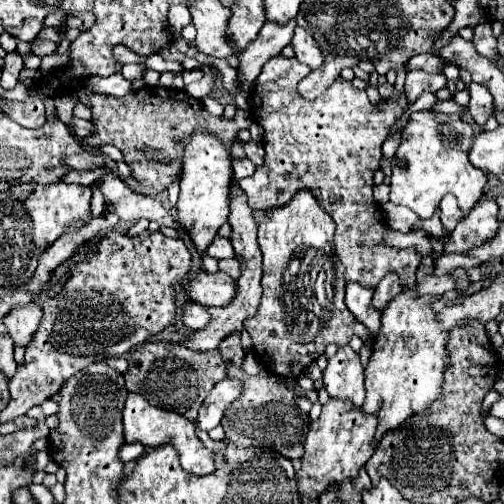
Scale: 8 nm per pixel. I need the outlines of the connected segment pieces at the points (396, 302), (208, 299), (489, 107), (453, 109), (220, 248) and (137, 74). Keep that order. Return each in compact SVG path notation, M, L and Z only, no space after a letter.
M403 289L403 293L387 305L381 317L381 331L375 337L373 353L365 371L367 397L361 411L377 417L377 435L373 439L375 447L385 433L399 429L405 419L425 411L441 393L449 333L437 321L431 305L419 303L417 297L415 289Z
M199 271L193 279L189 279L183 291L189 301L205 305L205 307L227 305L235 293L235 281L221 271L217 273Z
M471 83L469 85L471 91L471 103L469 103L469 113L473 115L477 125L485 125L485 121L489 119L489 115L493 113L493 99L487 97L487 89L483 85Z
M449 99L449 101L437 101L437 103L431 107L431 111L441 111L441 113L461 113L463 107L461 107L457 101Z
M217 235L213 239L213 243L207 249L207 255L209 257L215 257L215 259L231 259L231 257L235 257L231 241L227 237L221 237L221 235Z
M127 64L122 67L121 74L129 81L133 81L142 78L146 68L143 64Z

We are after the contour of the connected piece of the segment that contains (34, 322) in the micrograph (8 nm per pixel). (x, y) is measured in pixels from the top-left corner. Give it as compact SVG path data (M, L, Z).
M33 303L33 305L23 305L13 309L7 317L5 317L5 327L9 329L11 339L15 341L15 345L19 347L27 347L33 341L33 335L39 327L41 321L41 309Z

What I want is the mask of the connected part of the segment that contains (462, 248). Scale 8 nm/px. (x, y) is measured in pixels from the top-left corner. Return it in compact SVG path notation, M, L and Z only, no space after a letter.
M489 199L477 201L469 217L463 217L453 235L445 243L445 253L465 255L473 247L481 247L497 235L497 203Z

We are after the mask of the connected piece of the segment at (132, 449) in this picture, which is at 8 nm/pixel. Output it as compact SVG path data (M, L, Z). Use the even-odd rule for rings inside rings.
M125 443L121 449L119 449L119 459L123 463L127 461L133 461L133 459L139 459L143 455L145 447L143 445L137 445L137 443Z

